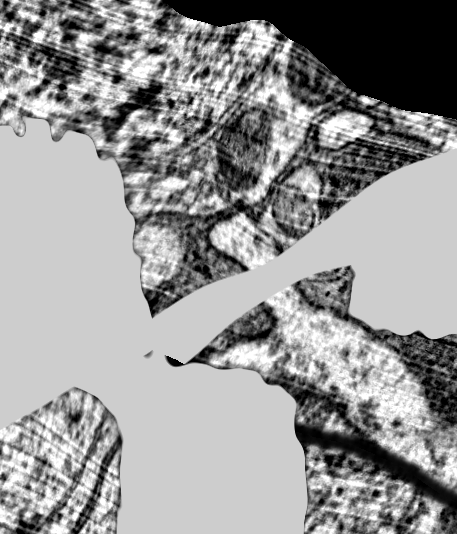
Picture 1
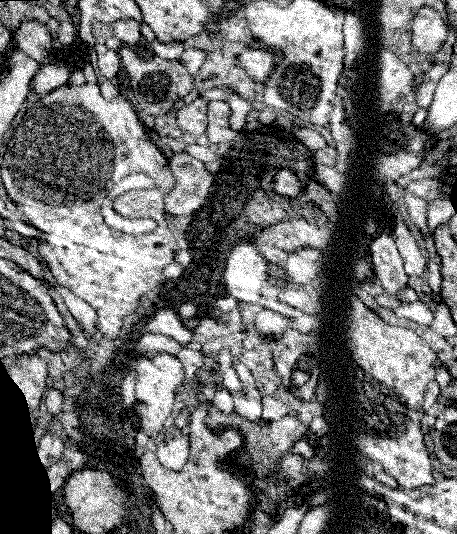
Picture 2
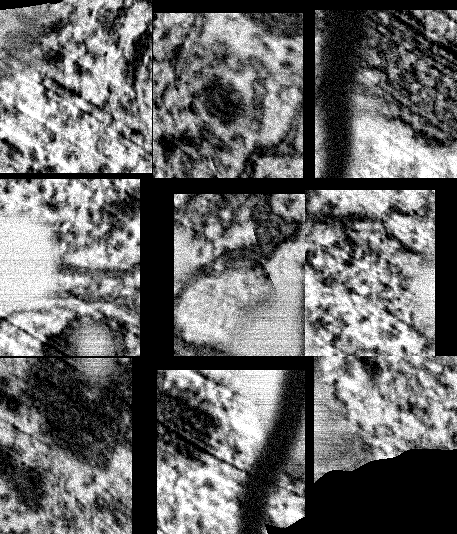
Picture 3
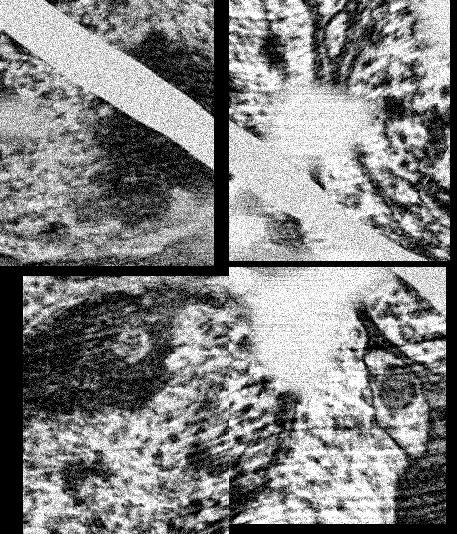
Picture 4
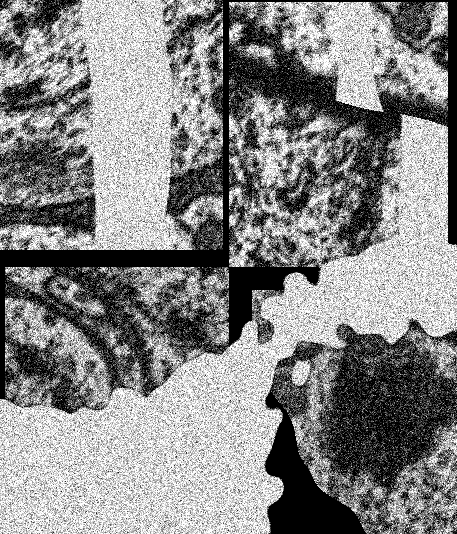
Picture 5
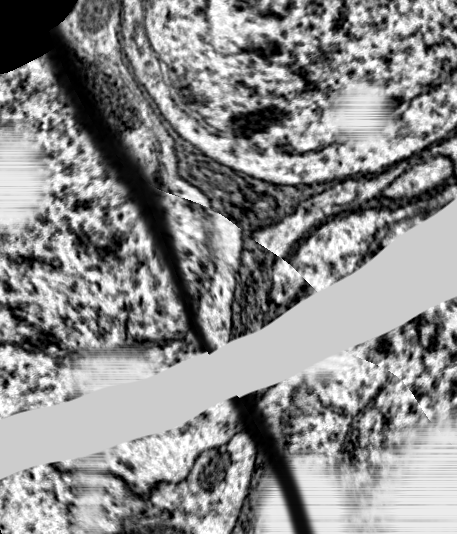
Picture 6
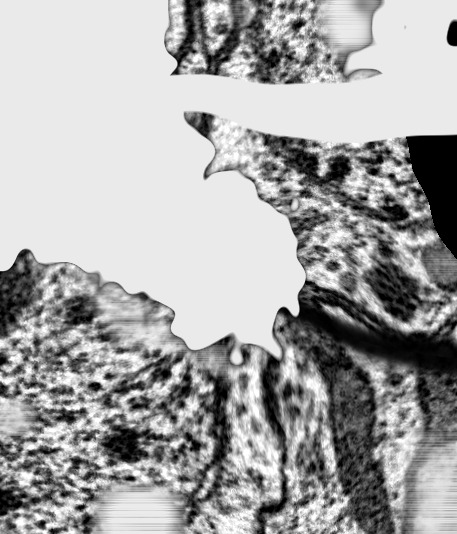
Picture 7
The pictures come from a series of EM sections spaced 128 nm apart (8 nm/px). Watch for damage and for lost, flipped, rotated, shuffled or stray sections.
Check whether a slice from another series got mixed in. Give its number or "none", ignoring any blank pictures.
2

